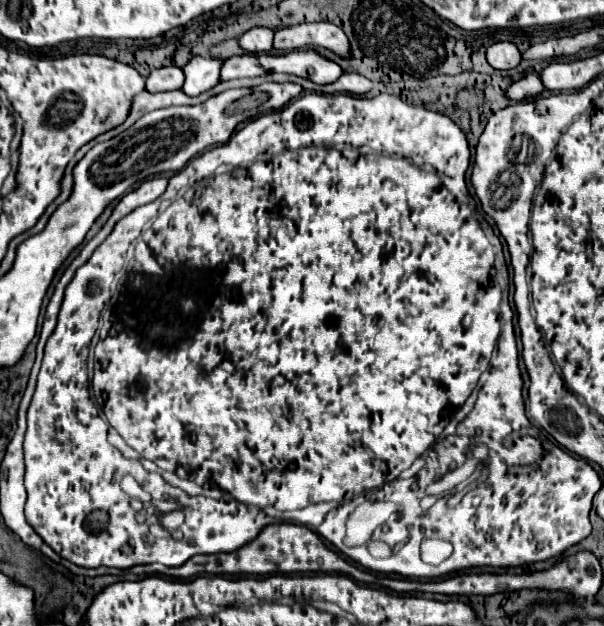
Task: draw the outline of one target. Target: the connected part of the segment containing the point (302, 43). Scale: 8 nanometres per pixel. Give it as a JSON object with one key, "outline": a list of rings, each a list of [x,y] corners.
{"outline":[[[312,22],[296,24],[282,30],[276,30],[274,50],[290,52],[302,48],[328,48],[340,56],[350,56],[350,44],[342,28],[332,22]]]}

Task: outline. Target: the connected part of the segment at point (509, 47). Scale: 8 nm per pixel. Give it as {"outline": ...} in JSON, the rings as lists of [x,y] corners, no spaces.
{"outline":[[[496,42],[486,50],[486,60],[496,70],[512,70],[522,62],[522,54],[512,42]]]}

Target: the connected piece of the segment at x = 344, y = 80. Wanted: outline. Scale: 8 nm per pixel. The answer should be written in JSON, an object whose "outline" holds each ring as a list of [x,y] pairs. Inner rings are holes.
{"outline":[[[342,74],[336,82],[332,84],[316,84],[316,92],[326,92],[326,94],[334,94],[334,92],[348,92],[348,94],[356,94],[356,96],[362,96],[366,92],[372,90],[372,82],[360,74]]]}

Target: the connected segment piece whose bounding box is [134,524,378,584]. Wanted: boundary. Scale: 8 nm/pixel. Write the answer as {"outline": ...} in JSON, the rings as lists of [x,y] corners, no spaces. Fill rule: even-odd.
{"outline":[[[272,524],[264,528],[256,540],[246,544],[244,548],[232,552],[232,554],[212,554],[212,556],[194,556],[186,564],[178,568],[168,568],[160,564],[146,564],[140,568],[134,568],[134,574],[150,574],[150,576],[168,576],[168,578],[180,578],[188,580],[194,576],[220,576],[220,574],[230,574],[230,576],[268,576],[268,574],[346,574],[354,578],[356,582],[364,584],[376,584],[378,576],[370,574],[366,570],[360,570],[352,564],[348,564],[344,558],[340,558],[336,552],[328,550],[320,536],[312,532],[306,526],[298,524]]]}

